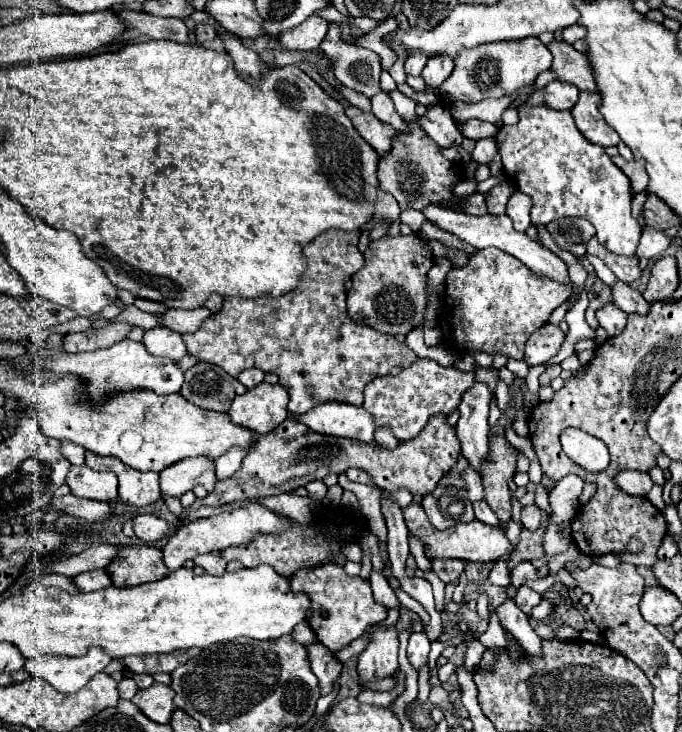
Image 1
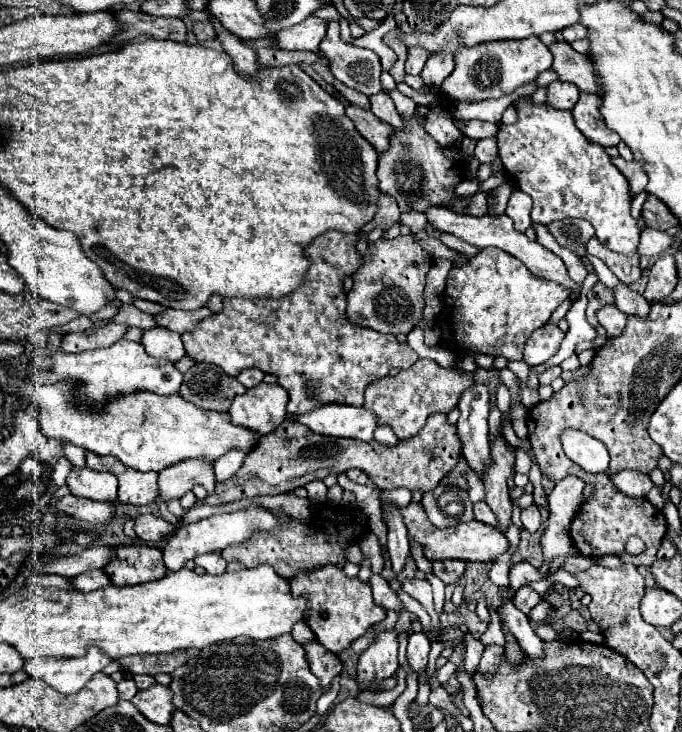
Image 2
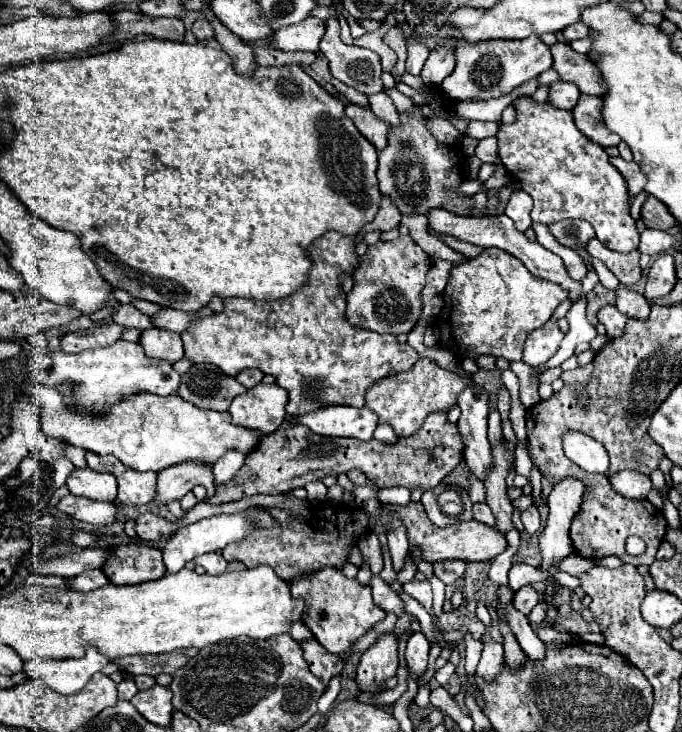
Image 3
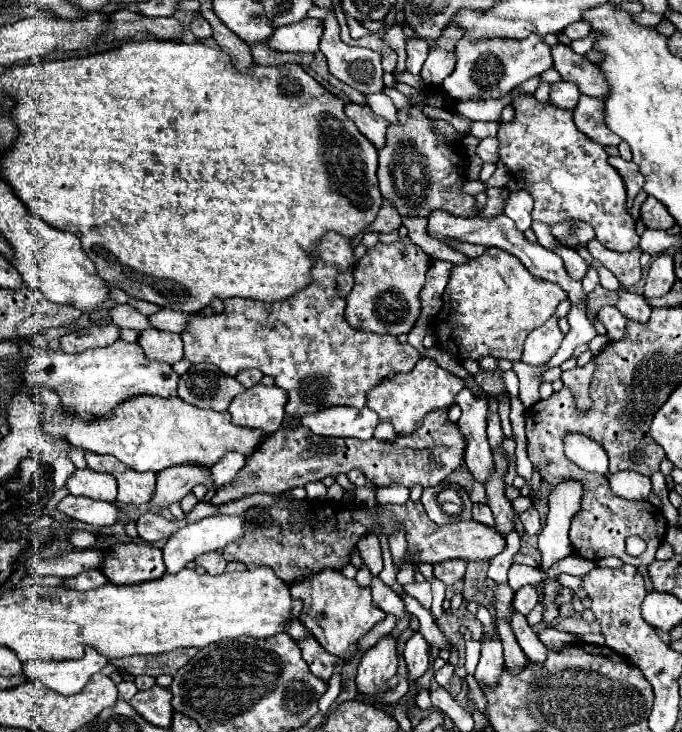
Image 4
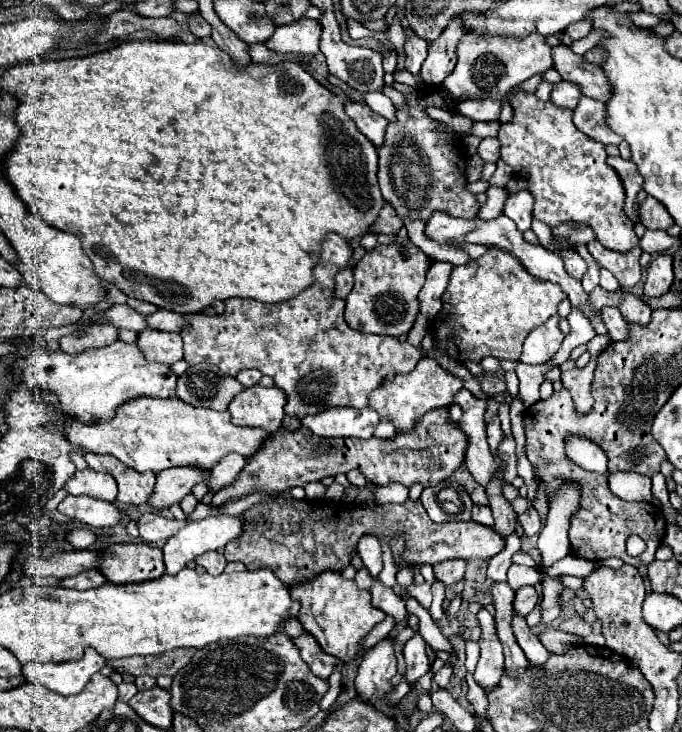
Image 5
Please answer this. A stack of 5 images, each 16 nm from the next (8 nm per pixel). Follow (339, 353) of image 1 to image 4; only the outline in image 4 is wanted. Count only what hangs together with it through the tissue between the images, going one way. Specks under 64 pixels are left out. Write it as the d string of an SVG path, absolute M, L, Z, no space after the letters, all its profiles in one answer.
M328 232L320 242L318 256L320 258L312 268L312 284L288 300L268 304L260 300L228 298L224 300L222 314L192 316L189 325L180 334L183 340L184 358L190 364L200 364L200 362L216 364L228 376L236 376L240 370L246 370L246 368L258 368L262 374L272 376L282 390L286 390L288 394L286 414L294 418L300 418L330 406L364 408L366 394L374 386L378 386L388 374L412 370L420 360L420 352L408 342L400 342L400 338L396 336L354 330L346 322L344 298L340 298L336 292L336 276L342 270L352 268L354 264L354 248L348 238L336 232Z

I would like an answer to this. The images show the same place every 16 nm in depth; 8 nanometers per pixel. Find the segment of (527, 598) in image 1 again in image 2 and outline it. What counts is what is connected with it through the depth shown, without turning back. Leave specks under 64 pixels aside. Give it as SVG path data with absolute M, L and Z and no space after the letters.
M522 586L522 588L514 594L512 602L514 602L514 606L520 608L524 614L530 614L530 610L540 602L540 594L534 592L530 586Z

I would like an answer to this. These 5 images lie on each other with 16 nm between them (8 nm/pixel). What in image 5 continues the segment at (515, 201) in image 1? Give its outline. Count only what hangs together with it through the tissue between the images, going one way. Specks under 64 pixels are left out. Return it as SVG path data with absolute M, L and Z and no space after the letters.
M528 190L510 194L504 204L504 216L514 220L518 230L524 232L530 228L530 222L532 222L532 204L534 204L534 198Z

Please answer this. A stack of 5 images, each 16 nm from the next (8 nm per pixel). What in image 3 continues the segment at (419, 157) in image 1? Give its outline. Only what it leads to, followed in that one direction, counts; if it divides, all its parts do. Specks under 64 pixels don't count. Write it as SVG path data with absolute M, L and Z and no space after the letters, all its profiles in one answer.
M414 106L410 114L400 112L400 126L392 126L388 132L388 146L378 152L378 180L380 192L394 200L400 214L422 214L426 216L432 208L444 208L458 216L472 216L474 200L472 196L460 194L458 188L464 182L464 160L458 156L454 146L438 142L428 130L428 118L420 112L420 106Z

